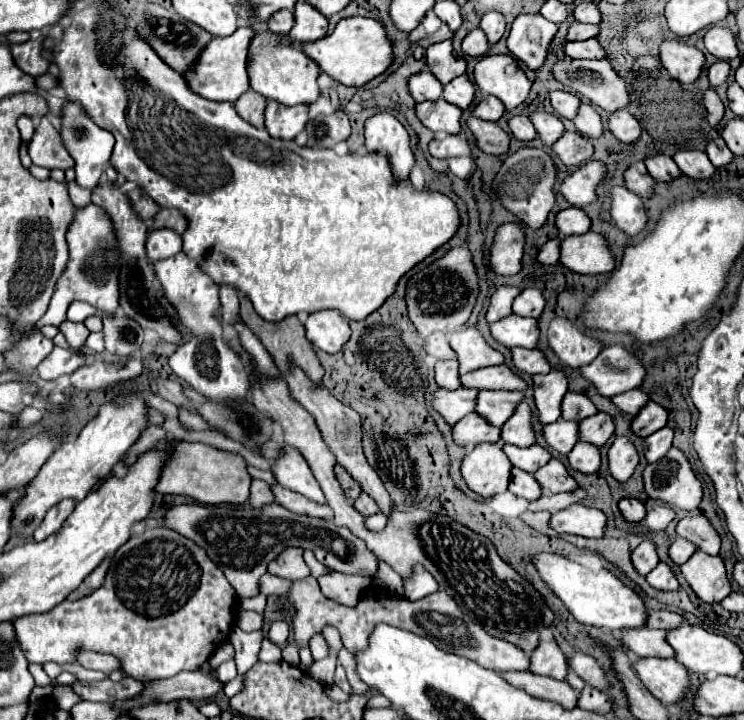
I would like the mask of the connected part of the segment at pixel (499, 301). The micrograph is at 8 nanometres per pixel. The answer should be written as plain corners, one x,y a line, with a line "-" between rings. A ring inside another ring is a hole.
500,286
500,288
492,294
492,298
490,298
490,308
488,308
488,312
486,312
488,324
498,322
498,320
502,320
502,318
506,318
506,316
512,314
512,302
514,302
514,298
518,296
518,292
520,292
520,288
516,288
516,286

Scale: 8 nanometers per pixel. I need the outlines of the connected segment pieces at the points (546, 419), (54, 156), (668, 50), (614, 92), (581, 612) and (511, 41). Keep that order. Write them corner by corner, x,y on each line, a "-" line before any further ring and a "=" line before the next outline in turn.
552,370
550,374
534,376
534,398
542,424
550,424
560,418
560,402
566,392
568,392
568,380
564,372
=
42,116
40,122
36,124
34,138
28,144
28,152
36,166
42,166
48,170
54,170
54,168
66,170
66,168
72,168
74,164
74,160
70,158
70,154
62,144
58,130
46,116
=
676,40
662,42
660,60
662,60
662,66
670,72
670,76
682,84
698,82
700,72
706,64
704,52
=
564,60
552,68
552,76
558,78
568,88
568,92
588,98
606,112
618,112
620,108
628,108
632,104
626,80
612,68
608,60
=
538,554
534,556
534,564
542,580
554,590
554,594
566,604
566,608
574,614
578,622
608,630
646,626
646,602
632,588
628,588
612,570
602,568
594,572
560,554
=
540,14
518,16
508,34
508,48
518,60
526,62
528,68
538,70
546,62
546,54
556,30
558,26

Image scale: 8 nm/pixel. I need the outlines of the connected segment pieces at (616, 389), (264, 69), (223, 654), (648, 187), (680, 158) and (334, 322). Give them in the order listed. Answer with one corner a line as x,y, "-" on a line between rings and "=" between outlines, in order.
622,344
606,346
594,362
580,368
602,396
616,396
638,388
646,378
646,368
638,356
=
270,30
254,32
250,40
250,58
248,58
248,72
250,72
250,88
262,94
268,100
278,100
280,104
294,106
294,104
312,104
320,90
318,90
318,74
320,68
314,64
306,52
298,44
292,44
286,36
274,36
=
228,642
228,644
222,644
216,648
216,652
210,656
210,664
212,664
212,668
218,668
222,662
226,662
230,658
234,658
234,646
=
644,162
632,164
632,166
626,170
624,180
626,180
626,188
632,190
634,194
638,194
640,198
650,196
650,192
654,190
654,184
656,184
656,180
646,172
646,164
644,164
=
680,150
674,154
674,162
682,174
694,180
710,180
716,172
716,166
708,160
708,156
698,150
=
318,310
310,314
304,322
306,336
314,344
328,354
336,354
350,340
350,326
336,310

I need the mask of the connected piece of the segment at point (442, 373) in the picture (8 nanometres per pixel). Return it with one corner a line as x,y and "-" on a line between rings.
440,360
440,362
436,362
436,382
438,382
440,388
446,388
446,390
460,388
458,360

